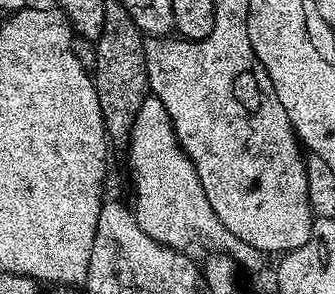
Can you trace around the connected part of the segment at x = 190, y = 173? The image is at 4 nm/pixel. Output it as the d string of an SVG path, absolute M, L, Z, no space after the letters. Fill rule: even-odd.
M152 96L143 100L143 108L139 108L139 116L135 118L135 124L133 125L133 131L129 133L129 140L127 143L127 151L129 150L129 166L133 169L133 202L131 201L131 209L134 214L137 215L137 223L139 228L143 228L143 232L147 232L147 236L151 236L151 240L155 240L159 244L166 246L171 250L180 250L182 252L194 252L193 250L209 250L205 252L216 252L219 254L228 254L232 256L238 267L244 268L245 266L249 270L261 270L265 266L267 261L266 255L260 250L251 248L247 244L243 244L236 236L231 232L227 232L227 228L221 223L215 216L215 212L211 208L211 200L207 200L207 192L203 192L203 184L199 184L199 176L195 172L195 168L191 164L191 160L185 155L184 150L177 144L177 137L173 131L173 122L167 116L167 108L163 108L163 104L158 98Z

